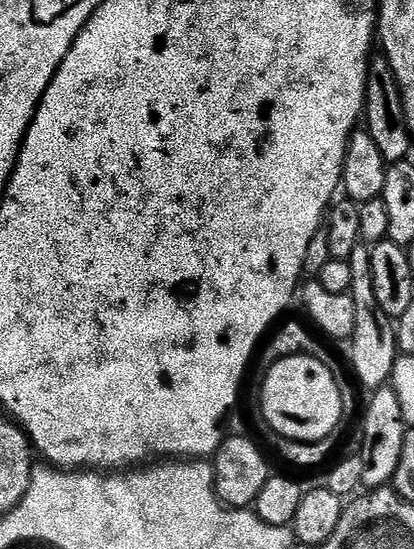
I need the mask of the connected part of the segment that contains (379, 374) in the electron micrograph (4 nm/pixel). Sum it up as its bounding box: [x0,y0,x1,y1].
[348,243,398,391]

